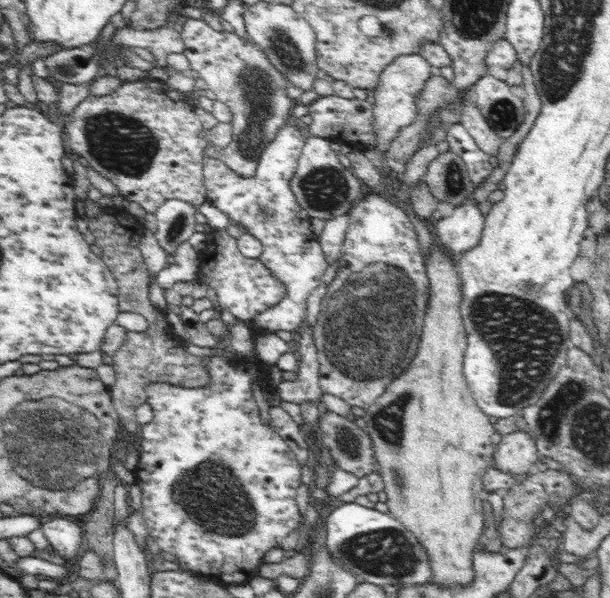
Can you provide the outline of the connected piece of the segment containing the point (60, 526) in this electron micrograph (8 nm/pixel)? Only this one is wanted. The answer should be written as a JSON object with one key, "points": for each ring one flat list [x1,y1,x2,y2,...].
{"points":[[54,516,40,527,49,544,64,560,80,554,83,531,76,523,62,516]]}

